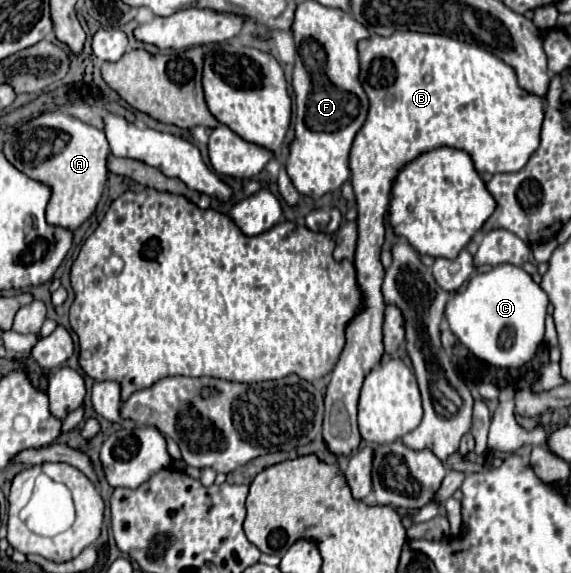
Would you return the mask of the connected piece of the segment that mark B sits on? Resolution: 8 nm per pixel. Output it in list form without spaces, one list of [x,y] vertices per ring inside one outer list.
[[[396,30],[396,34],[392,36],[370,36],[366,38],[364,42],[360,42],[358,46],[358,54],[360,54],[360,84],[364,86],[364,92],[368,94],[368,100],[370,100],[370,108],[368,108],[368,118],[364,122],[364,126],[360,128],[360,132],[356,134],[354,138],[354,144],[352,144],[352,150],[350,150],[350,182],[354,186],[354,196],[356,196],[356,204],[358,204],[358,244],[356,244],[356,254],[354,254],[354,266],[356,266],[356,282],[360,286],[360,292],[362,292],[362,310],[348,322],[346,326],[346,346],[340,354],[340,360],[336,364],[336,368],[332,370],[332,380],[328,384],[328,392],[326,392],[326,414],[324,414],[324,440],[328,444],[328,448],[334,452],[334,454],[344,454],[344,456],[350,456],[358,444],[360,444],[360,432],[358,432],[358,424],[356,424],[356,406],[358,406],[358,396],[360,396],[360,388],[362,388],[362,382],[366,378],[366,374],[380,362],[382,354],[384,354],[384,346],[382,346],[382,320],[384,320],[384,298],[382,298],[382,292],[380,292],[380,286],[382,286],[382,278],[384,278],[384,268],[382,268],[382,262],[380,262],[380,248],[382,248],[382,242],[384,242],[384,214],[388,210],[388,202],[390,202],[390,190],[392,190],[392,182],[398,174],[398,170],[412,162],[418,154],[422,152],[428,152],[428,150],[434,150],[434,148],[440,148],[440,146],[450,146],[450,148],[458,148],[458,150],[464,150],[470,154],[472,162],[474,162],[474,168],[482,174],[482,172],[490,172],[490,174],[496,174],[496,172],[518,172],[524,168],[524,164],[528,162],[528,158],[534,154],[534,150],[538,148],[540,144],[540,126],[542,126],[542,120],[544,120],[544,110],[542,110],[542,98],[534,96],[534,94],[528,94],[524,92],[518,82],[516,82],[516,74],[514,70],[502,62],[500,58],[496,58],[492,52],[484,50],[484,48],[478,48],[476,44],[466,44],[466,42],[458,42],[454,38],[448,38],[448,36],[442,36],[442,34],[422,34],[422,32],[412,32],[412,30],[406,30],[406,32],[400,32]]]

